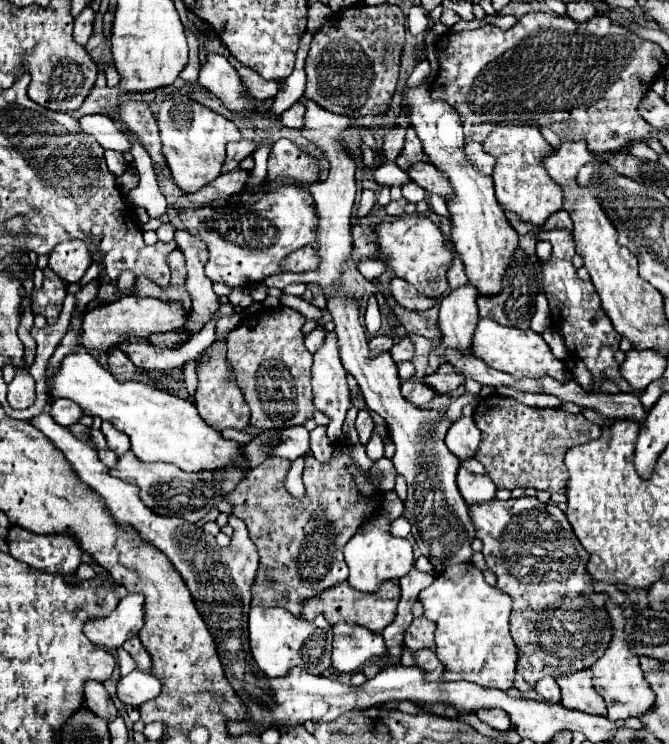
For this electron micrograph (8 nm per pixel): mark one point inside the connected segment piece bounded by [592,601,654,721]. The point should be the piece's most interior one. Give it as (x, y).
(618, 678)

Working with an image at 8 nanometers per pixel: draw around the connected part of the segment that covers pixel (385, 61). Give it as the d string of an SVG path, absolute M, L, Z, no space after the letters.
M360 5L332 15L330 21L314 35L306 59L304 97L316 101L326 111L364 117L382 115L396 89L398 65L406 35L406 17L398 5Z

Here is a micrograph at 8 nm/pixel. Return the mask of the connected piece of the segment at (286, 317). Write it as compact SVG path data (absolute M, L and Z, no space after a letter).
M284 305L260 309L246 315L226 339L228 363L232 365L236 385L242 389L252 411L250 425L256 429L304 425L306 419L314 417L310 387L312 355L304 347L304 335L300 331L304 323L306 319L298 311Z

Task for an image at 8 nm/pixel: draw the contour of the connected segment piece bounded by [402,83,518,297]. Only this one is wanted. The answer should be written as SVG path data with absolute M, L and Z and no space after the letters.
M426 83L416 89L408 89L402 99L410 103L410 125L418 133L424 153L432 165L450 177L454 187L454 199L448 201L448 209L452 213L450 239L464 263L466 277L474 283L474 287L478 287L478 295L492 297L504 287L504 273L512 263L514 251L518 249L518 233L506 221L500 203L496 201L492 177L482 177L466 159L460 115L448 103L434 101Z

